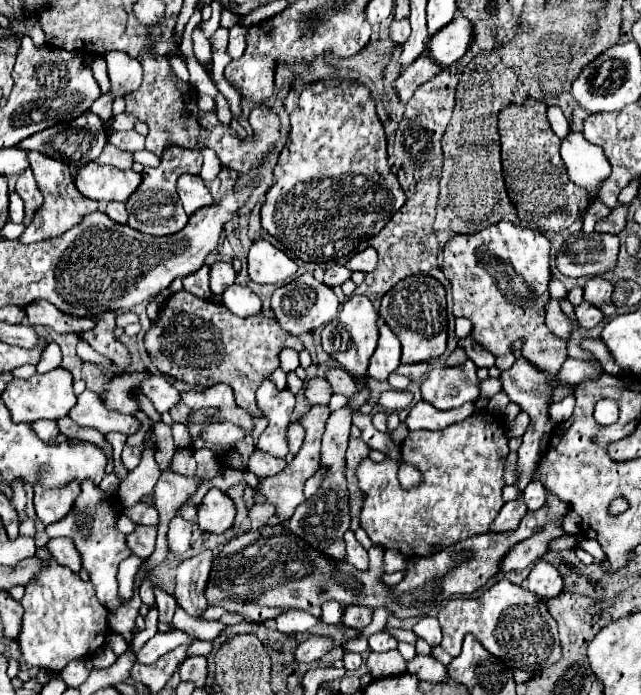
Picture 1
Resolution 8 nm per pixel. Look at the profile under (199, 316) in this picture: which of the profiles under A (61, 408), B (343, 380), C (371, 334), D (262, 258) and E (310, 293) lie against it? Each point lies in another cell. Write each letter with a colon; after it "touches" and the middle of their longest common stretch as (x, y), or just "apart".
A: apart
B: apart
C: apart
D: apart
E: touches (283, 328)

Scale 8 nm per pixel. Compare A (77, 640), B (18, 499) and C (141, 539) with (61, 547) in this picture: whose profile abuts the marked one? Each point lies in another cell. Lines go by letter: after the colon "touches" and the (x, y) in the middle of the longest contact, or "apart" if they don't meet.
A: touches (57, 561)
B: apart
C: apart

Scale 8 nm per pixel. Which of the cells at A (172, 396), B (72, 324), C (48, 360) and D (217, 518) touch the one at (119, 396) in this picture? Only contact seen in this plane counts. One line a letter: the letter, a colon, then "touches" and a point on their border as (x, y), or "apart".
A: touches (142, 379)
B: apart
C: apart
D: apart

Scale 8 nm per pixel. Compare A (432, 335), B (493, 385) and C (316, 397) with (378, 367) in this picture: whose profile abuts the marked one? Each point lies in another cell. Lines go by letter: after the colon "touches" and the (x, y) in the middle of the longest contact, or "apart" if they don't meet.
A: touches (397, 339)
B: apart
C: apart

